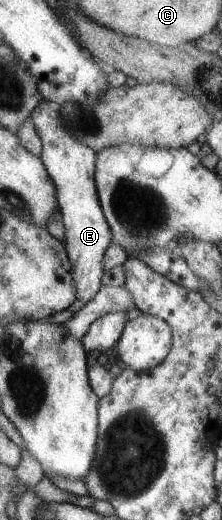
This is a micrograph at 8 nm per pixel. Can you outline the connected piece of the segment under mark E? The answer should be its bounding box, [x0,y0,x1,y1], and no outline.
[29,100,113,302]

